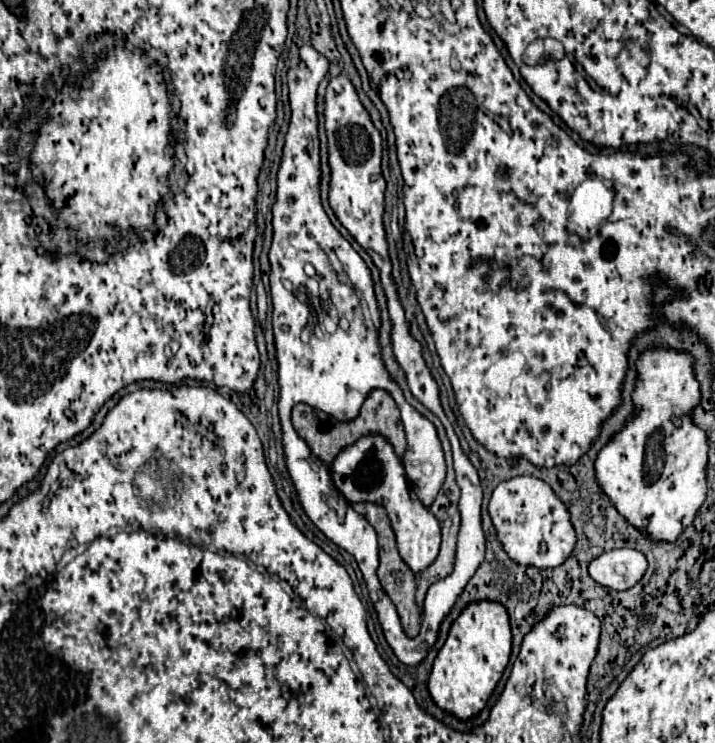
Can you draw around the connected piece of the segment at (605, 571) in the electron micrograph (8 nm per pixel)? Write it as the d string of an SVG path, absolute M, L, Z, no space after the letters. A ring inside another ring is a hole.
M614 549L596 557L590 563L588 573L594 581L598 581L604 587L610 587L614 591L626 591L642 579L646 569L646 557L640 551Z

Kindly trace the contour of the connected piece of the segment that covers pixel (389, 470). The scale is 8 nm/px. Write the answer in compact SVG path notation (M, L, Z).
M366 435L354 445L346 447L332 463L330 473L336 489L346 497L348 503L384 505L392 531L396 535L396 545L402 555L402 561L414 571L414 575L434 563L440 547L440 525L430 513L430 509L426 509L418 499L412 499L404 467L396 457L392 445L384 441L384 437Z

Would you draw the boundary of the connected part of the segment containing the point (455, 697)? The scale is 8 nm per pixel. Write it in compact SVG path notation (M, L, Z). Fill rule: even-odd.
M480 601L468 605L462 615L450 627L448 639L440 649L430 679L428 691L432 701L446 713L460 721L476 717L488 703L492 691L496 689L510 657L512 633L508 623L508 613L500 603Z

